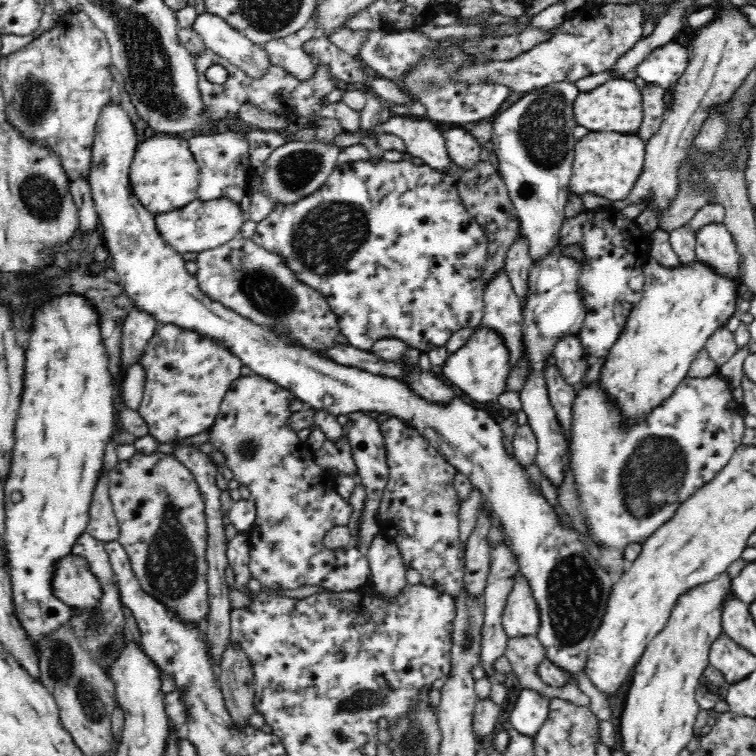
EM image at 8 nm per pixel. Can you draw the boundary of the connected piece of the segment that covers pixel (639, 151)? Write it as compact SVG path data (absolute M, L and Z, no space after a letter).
M590 131L578 139L568 183L570 196L580 198L584 194L598 194L611 202L624 200L642 172L645 143L637 134L616 131Z

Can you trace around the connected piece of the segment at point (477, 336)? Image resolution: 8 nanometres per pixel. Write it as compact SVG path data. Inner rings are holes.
M480 326L464 346L448 354L445 363L439 369L442 376L448 380L448 384L462 390L475 404L484 405L497 400L506 389L510 374L509 352L502 336Z

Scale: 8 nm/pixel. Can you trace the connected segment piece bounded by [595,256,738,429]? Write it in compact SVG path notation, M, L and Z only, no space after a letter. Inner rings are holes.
M650 256L643 266L645 278L642 298L631 310L628 320L620 333L620 338L611 346L606 361L599 369L600 377L595 381L597 388L617 408L624 429L630 429L647 422L654 408L668 400L680 383L687 377L692 361L705 347L708 337L726 322L737 315L736 281L718 276L712 268L696 260L688 266L664 268L657 259Z

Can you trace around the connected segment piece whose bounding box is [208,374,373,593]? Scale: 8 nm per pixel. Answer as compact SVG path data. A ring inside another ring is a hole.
M262 375L240 376L232 381L231 387L225 392L214 425L208 432L208 442L212 444L212 448L224 456L225 466L232 470L233 477L240 485L248 488L255 501L257 517L248 530L250 578L259 580L261 586L276 590L290 590L307 585L340 593L372 587L372 573L365 552L360 552L355 546L336 552L322 546L322 539L328 530L348 524L353 509L335 493L335 488L328 479L329 472L316 464L313 456L315 451L292 428L290 418L294 416L294 400L294 393L280 388Z

